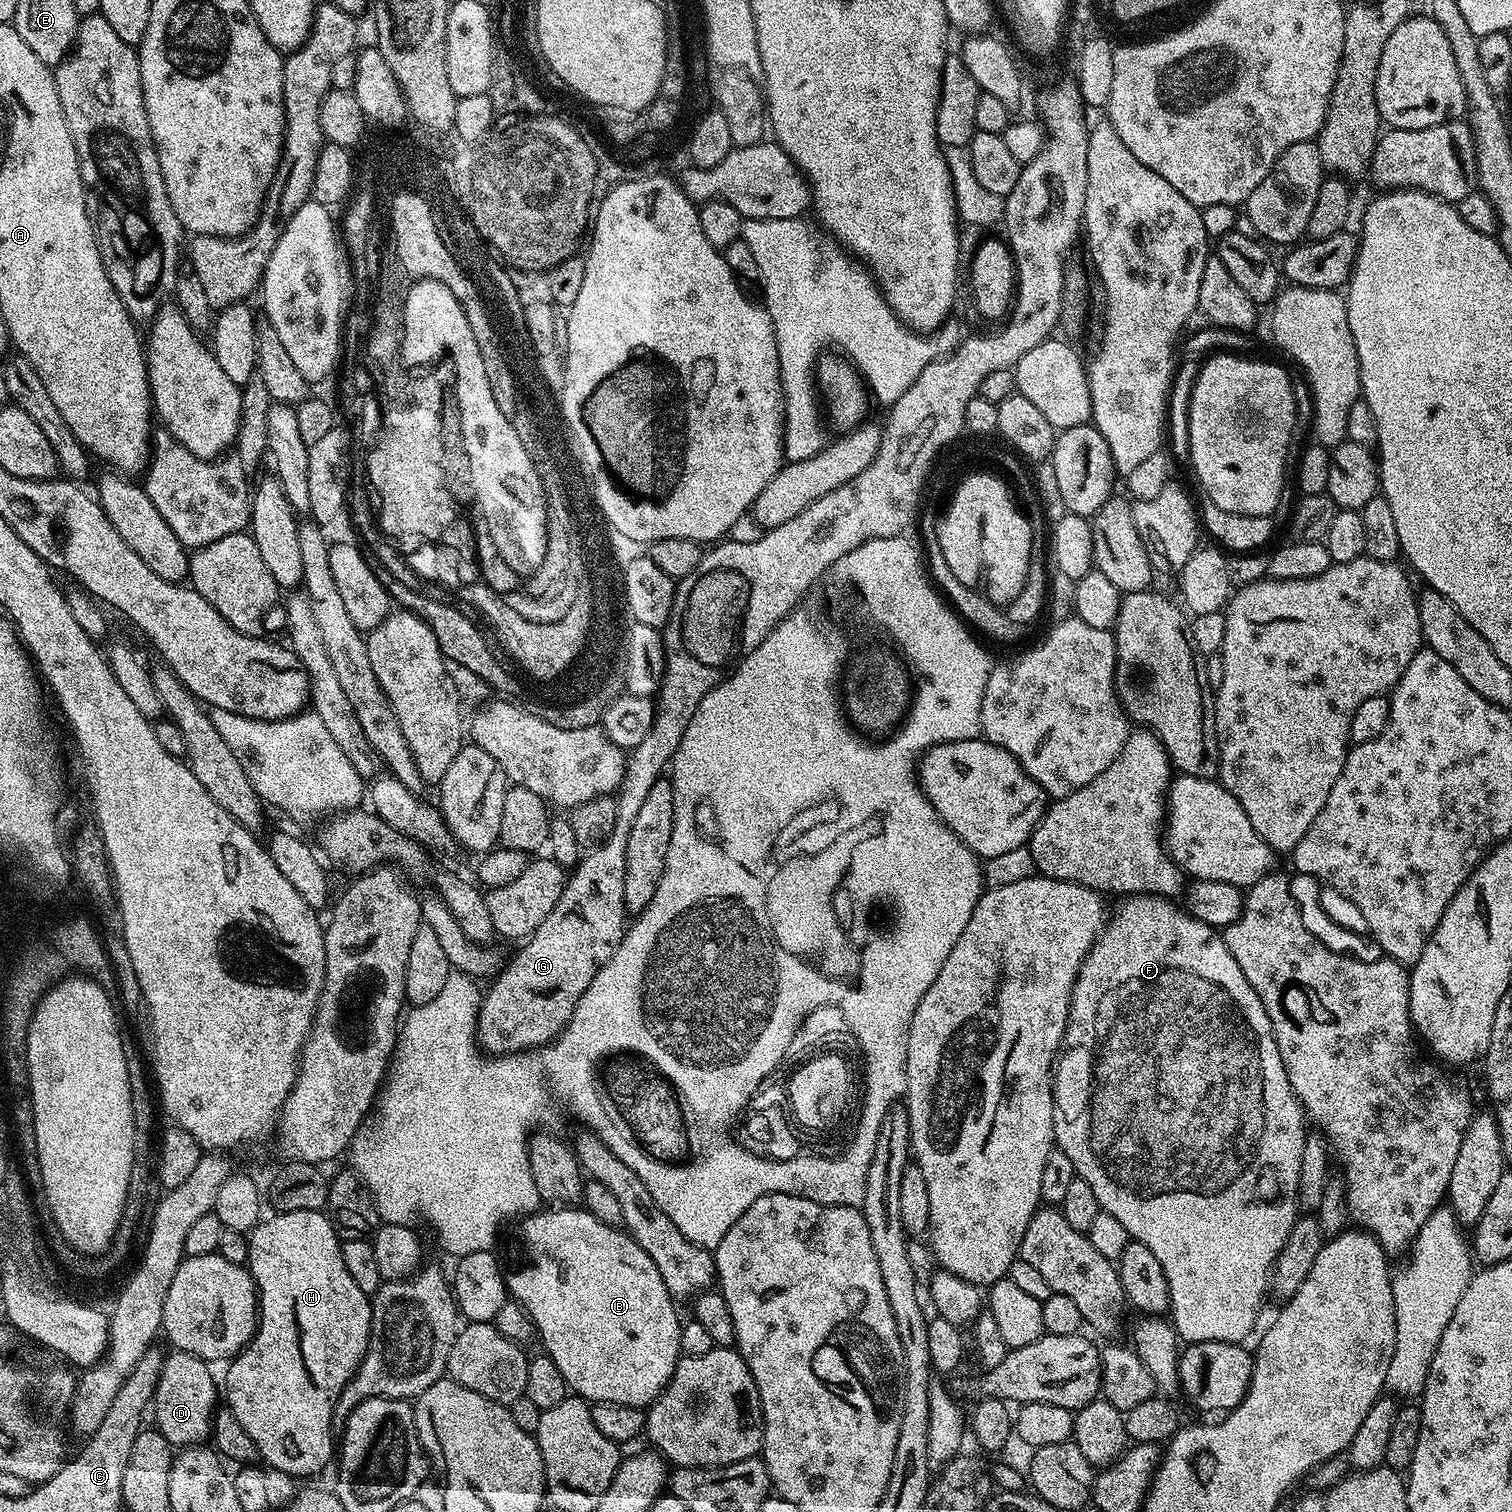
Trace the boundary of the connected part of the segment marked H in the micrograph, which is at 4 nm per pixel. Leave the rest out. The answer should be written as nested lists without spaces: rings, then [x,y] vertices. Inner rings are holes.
[[[294,1210],[293,1212],[276,1212],[272,1214],[272,1217],[261,1219],[260,1223],[256,1225],[255,1228],[252,1229],[250,1235],[248,1236],[248,1262],[247,1269],[252,1274],[252,1280],[256,1283],[256,1295],[258,1297],[258,1319],[256,1321],[256,1332],[252,1335],[252,1340],[249,1342],[246,1347],[236,1353],[235,1356],[231,1357],[230,1363],[227,1365],[228,1373],[225,1374],[224,1380],[222,1376],[222,1396],[228,1399],[226,1402],[226,1408],[233,1412],[235,1418],[238,1418],[238,1422],[242,1424],[242,1427],[249,1434],[250,1439],[254,1442],[254,1446],[257,1447],[259,1452],[259,1459],[263,1461],[265,1465],[269,1469],[277,1468],[280,1472],[285,1472],[288,1476],[312,1476],[315,1472],[320,1472],[324,1467],[327,1466],[328,1463],[333,1463],[334,1460],[334,1437],[332,1434],[332,1415],[334,1414],[334,1406],[338,1402],[338,1398],[342,1394],[342,1390],[346,1387],[350,1381],[352,1380],[352,1376],[359,1370],[360,1363],[362,1362],[362,1358],[366,1354],[366,1350],[368,1349],[368,1335],[370,1334],[370,1326],[372,1325],[372,1301],[370,1297],[365,1294],[362,1290],[358,1290],[358,1285],[354,1283],[354,1278],[350,1278],[350,1274],[346,1271],[346,1266],[342,1263],[342,1250],[341,1239],[337,1236],[336,1231],[334,1230],[334,1226],[332,1225],[332,1221],[328,1219],[327,1215],[323,1211],[315,1212],[314,1210]]]

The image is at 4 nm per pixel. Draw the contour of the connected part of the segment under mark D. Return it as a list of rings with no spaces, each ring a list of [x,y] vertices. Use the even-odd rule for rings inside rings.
[[[172,1350],[164,1357],[162,1374],[158,1378],[154,1397],[154,1428],[172,1446],[196,1446],[209,1439],[210,1425],[218,1408],[218,1380],[217,1377],[216,1380],[212,1377],[208,1368],[211,1368],[209,1361],[200,1360],[189,1352]]]

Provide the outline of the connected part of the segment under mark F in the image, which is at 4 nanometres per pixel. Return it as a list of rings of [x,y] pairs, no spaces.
[[[1131,895],[1121,904],[1124,905],[1113,916],[1111,913],[1104,931],[1100,933],[1100,937],[1096,939],[1094,946],[1086,954],[1072,991],[1072,1005],[1068,1015],[1068,1025],[1064,1031],[1064,1043],[1057,1055],[1052,1078],[1052,1101],[1054,1102],[1052,1134],[1054,1144],[1055,1147],[1063,1150],[1066,1158],[1070,1158],[1070,1162],[1074,1162],[1077,1177],[1085,1180],[1089,1184],[1090,1190],[1094,1190],[1094,1198],[1098,1198],[1101,1209],[1114,1214],[1114,1218],[1118,1218],[1118,1222],[1122,1222],[1122,1226],[1126,1226],[1129,1237],[1150,1246],[1154,1258],[1158,1258],[1158,1262],[1162,1262],[1162,1274],[1166,1274],[1166,1282],[1170,1286],[1170,1323],[1175,1328],[1177,1337],[1181,1341],[1194,1344],[1210,1342],[1211,1340],[1239,1344],[1247,1341],[1247,1336],[1251,1334],[1252,1327],[1255,1326],[1256,1319],[1260,1316],[1260,1307],[1264,1304],[1264,1295],[1269,1295],[1270,1292],[1272,1268],[1276,1265],[1278,1254],[1298,1219],[1298,1201],[1296,1198],[1298,1194],[1298,1168],[1302,1166],[1302,1146],[1306,1135],[1304,1107],[1300,1105],[1300,1100],[1290,1086],[1290,1078],[1286,1078],[1286,1070],[1282,1066],[1282,1058],[1278,1054],[1278,1046],[1272,1033],[1272,1023],[1266,1014],[1266,1006],[1262,1006],[1258,994],[1254,994],[1254,986],[1250,986],[1250,982],[1246,982],[1246,974],[1242,974],[1242,966],[1238,966],[1238,962],[1234,962],[1234,954],[1230,954],[1223,935],[1217,929],[1211,928],[1206,922],[1194,918],[1183,907],[1177,906],[1175,908],[1172,905],[1175,903],[1171,899],[1162,896]]]

